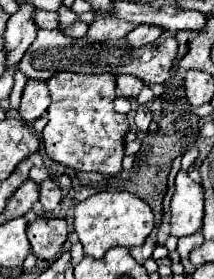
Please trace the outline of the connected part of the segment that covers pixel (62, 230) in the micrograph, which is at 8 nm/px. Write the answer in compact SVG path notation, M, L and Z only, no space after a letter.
M37 218L27 226L27 238L37 258L53 260L67 240L67 224L61 218Z

